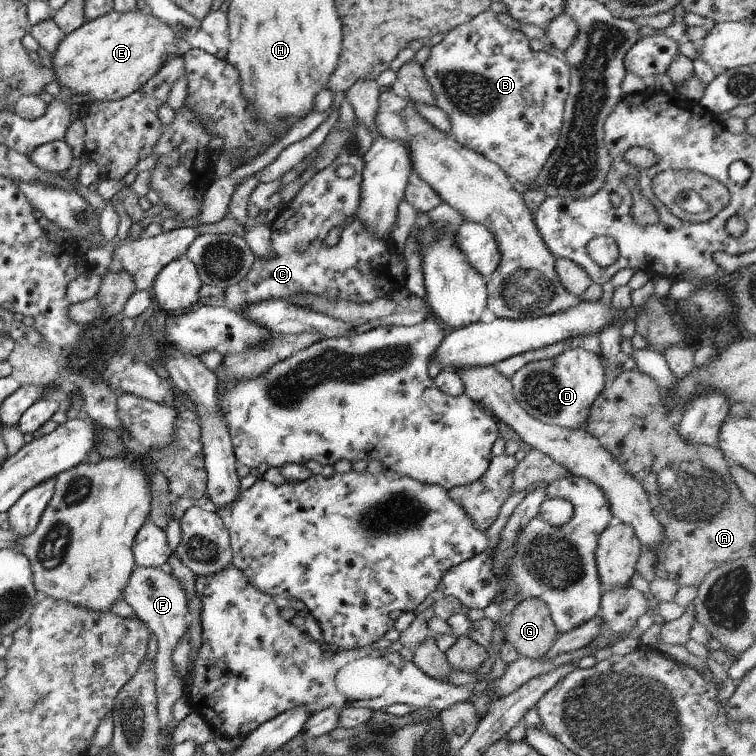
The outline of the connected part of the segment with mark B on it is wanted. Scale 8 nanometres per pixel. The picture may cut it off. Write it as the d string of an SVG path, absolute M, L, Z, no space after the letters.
M487 9L477 16L474 16L471 20L461 23L459 26L446 32L444 38L430 48L429 56L427 56L427 59L421 67L425 80L433 93L434 106L448 116L450 122L448 135L462 147L468 148L469 150L484 156L492 163L495 163L513 181L525 184L530 188L535 186L534 180L537 178L541 168L543 168L543 164L545 164L548 154L555 148L559 136L558 130L562 123L564 98L566 97L569 88L568 66L561 59L550 56L545 53L545 51L531 51L527 45L527 38L518 28L516 28L516 26L512 28L506 27L495 20L495 16L495 13Z

